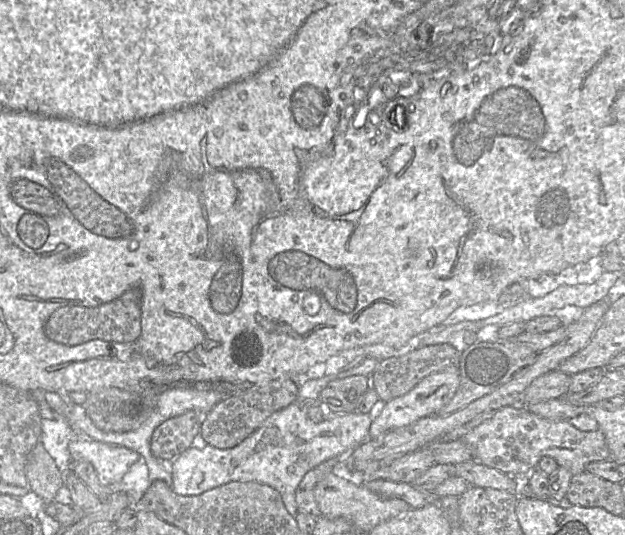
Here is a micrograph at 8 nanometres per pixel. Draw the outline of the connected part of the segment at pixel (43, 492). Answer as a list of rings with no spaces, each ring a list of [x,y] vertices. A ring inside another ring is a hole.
[[[38,441],[29,454],[26,464],[28,488],[45,503],[54,501],[54,496],[62,485],[61,473],[54,459]]]

